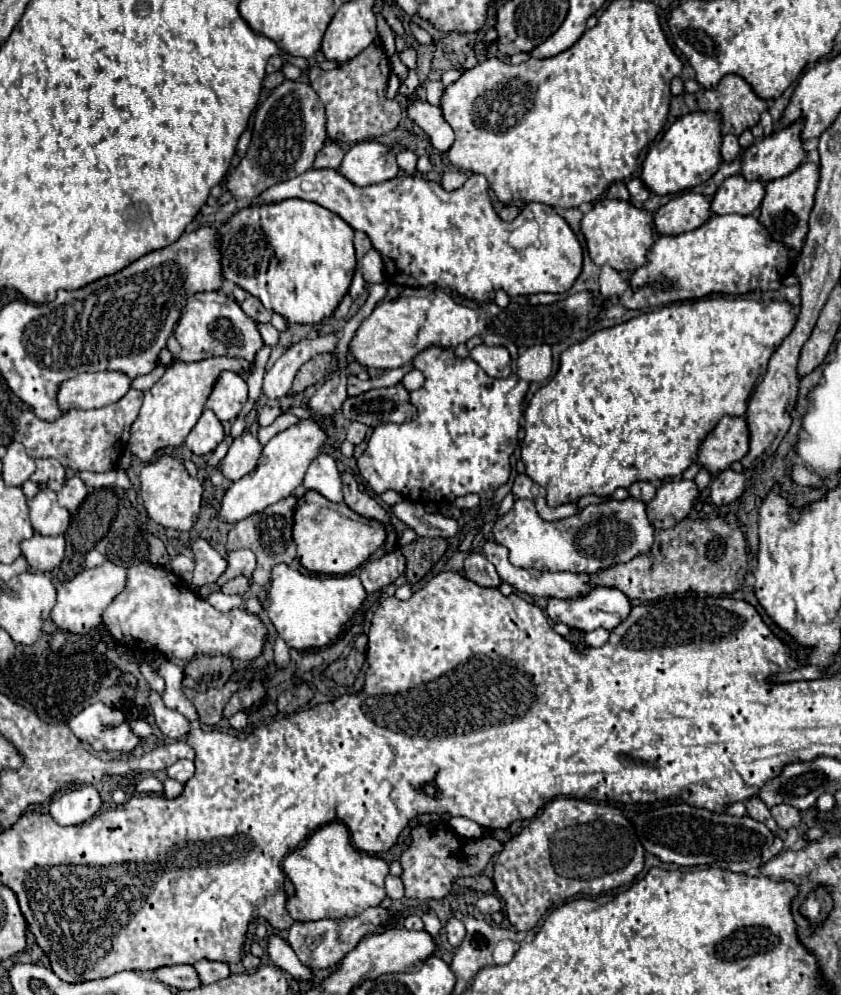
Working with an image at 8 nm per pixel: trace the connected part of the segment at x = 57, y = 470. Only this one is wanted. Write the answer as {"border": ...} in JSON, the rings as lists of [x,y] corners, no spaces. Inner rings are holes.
{"border":[[[37,459],[35,465],[37,465],[37,469],[31,475],[31,481],[41,483],[41,481],[47,481],[47,479],[55,479],[55,481],[63,483],[65,469],[63,469],[61,463],[57,463],[57,459]]]}

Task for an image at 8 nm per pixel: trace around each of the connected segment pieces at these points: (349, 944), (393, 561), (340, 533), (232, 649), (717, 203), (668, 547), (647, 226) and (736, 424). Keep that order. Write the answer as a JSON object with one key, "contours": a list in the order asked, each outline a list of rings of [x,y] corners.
{"contours":[[[[375,905],[375,907],[367,907],[361,915],[355,915],[355,917],[297,921],[291,925],[287,941],[303,965],[313,967],[313,969],[329,969],[329,967],[337,965],[345,957],[345,953],[349,953],[359,943],[359,939],[363,939],[365,935],[371,935],[379,925],[387,923],[393,917],[395,917],[395,913],[391,909]]],[[[397,547],[395,551],[383,553],[381,557],[365,563],[359,571],[359,579],[367,593],[375,593],[379,589],[393,585],[403,573],[405,573],[405,557]]],[[[305,491],[297,505],[293,539],[297,543],[299,563],[313,573],[347,575],[361,567],[387,539],[385,525],[351,511],[345,503],[333,503],[315,491]]],[[[139,563],[127,569],[123,593],[113,599],[101,619],[109,633],[127,647],[157,651],[169,659],[191,659],[193,655],[253,659],[261,653],[267,633],[257,615],[251,615],[245,609],[221,613],[199,599],[179,575],[151,563]]],[[[733,175],[723,181],[715,197],[711,199],[713,215],[753,215],[765,195],[765,185],[759,181],[745,181],[741,175]]],[[[733,515],[727,519],[683,519],[675,527],[657,529],[653,551],[649,555],[639,555],[629,563],[611,565],[591,575],[591,585],[615,587],[623,591],[629,599],[653,601],[663,595],[681,593],[711,593],[729,595],[737,591],[747,573],[747,551],[745,537]]],[[[599,199],[593,209],[581,219],[581,233],[587,243],[589,257],[595,265],[609,265],[617,271],[635,271],[645,265],[645,253],[655,243],[653,215],[629,201]]],[[[725,417],[701,443],[697,463],[711,475],[717,475],[729,469],[731,463],[741,461],[747,455],[747,449],[749,431],[745,427],[745,417]]]]}

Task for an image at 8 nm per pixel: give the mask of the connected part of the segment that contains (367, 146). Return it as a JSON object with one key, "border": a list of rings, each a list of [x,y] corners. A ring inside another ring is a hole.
{"border":[[[363,141],[355,143],[347,151],[339,173],[345,175],[351,183],[365,187],[397,177],[399,165],[395,155],[389,153],[389,147],[377,141]]]}

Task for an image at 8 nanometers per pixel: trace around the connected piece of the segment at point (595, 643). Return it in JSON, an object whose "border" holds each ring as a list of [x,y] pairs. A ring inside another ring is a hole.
{"border":[[[595,629],[595,631],[585,633],[585,641],[591,647],[601,647],[607,641],[607,637],[609,637],[609,631],[607,629]]]}

